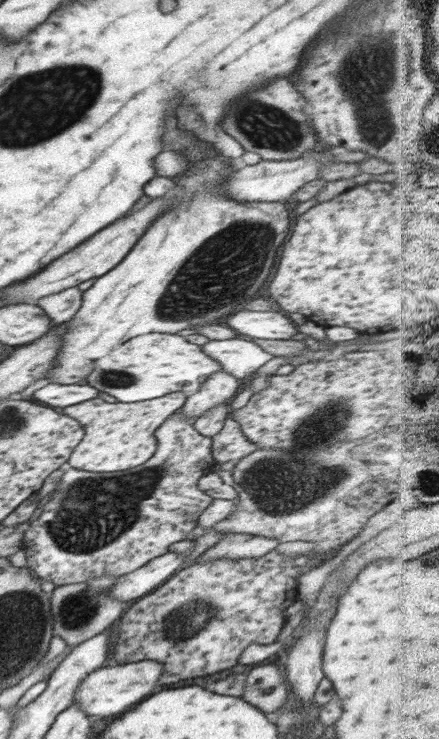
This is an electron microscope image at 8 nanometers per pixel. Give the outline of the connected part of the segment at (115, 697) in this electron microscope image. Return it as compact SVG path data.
M154 661L113 664L99 668L80 683L72 705L78 705L90 716L114 716L114 714L126 712L124 708L130 708L130 706L142 702L144 698L148 698L148 694L154 692L162 672L164 672L164 666L160 666L160 662Z

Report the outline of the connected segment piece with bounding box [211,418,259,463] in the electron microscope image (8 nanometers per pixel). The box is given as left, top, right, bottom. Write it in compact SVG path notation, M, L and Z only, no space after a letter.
M233 418L225 420L222 430L215 434L212 440L212 456L218 463L229 460L239 461L259 449L256 444L244 436L241 426Z

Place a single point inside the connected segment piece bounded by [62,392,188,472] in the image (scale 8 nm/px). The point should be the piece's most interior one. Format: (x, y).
(118, 436)

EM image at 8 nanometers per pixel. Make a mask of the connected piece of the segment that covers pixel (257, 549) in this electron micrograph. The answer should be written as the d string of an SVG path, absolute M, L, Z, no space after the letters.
M222 533L224 537L204 553L194 563L203 563L228 557L232 560L258 558L268 554L280 543L276 538L266 538L245 533Z

